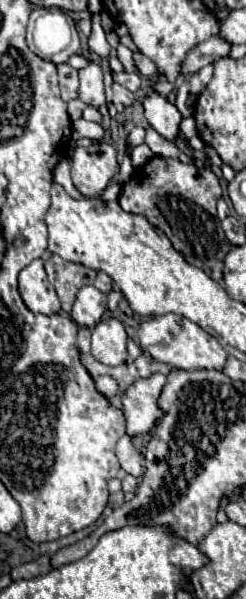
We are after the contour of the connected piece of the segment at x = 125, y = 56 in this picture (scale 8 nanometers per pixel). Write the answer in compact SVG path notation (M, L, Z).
M119 44L119 46L117 47L117 57L123 64L126 72L132 73L135 71L133 53L130 49L122 44Z

